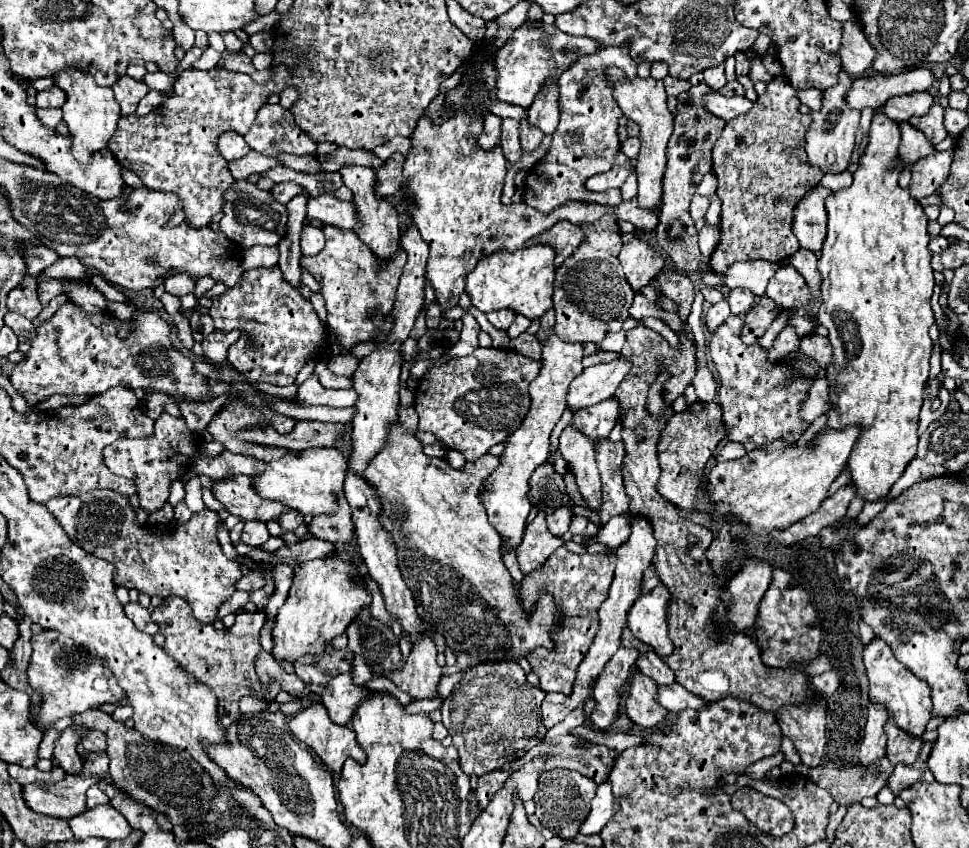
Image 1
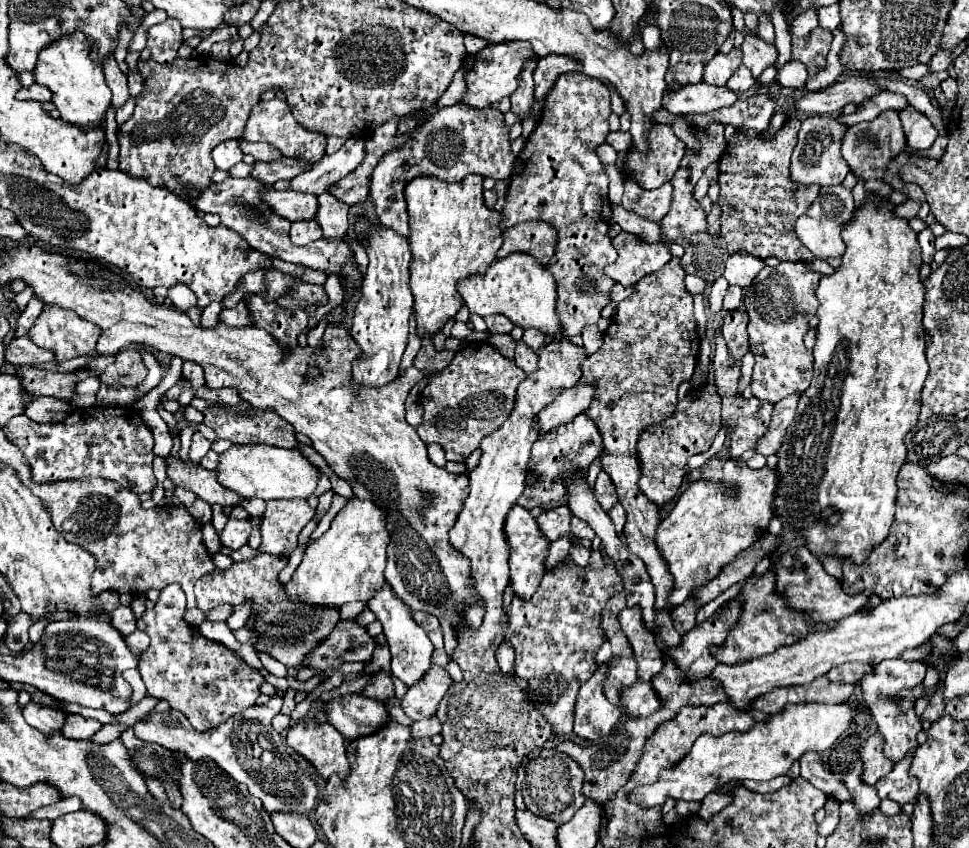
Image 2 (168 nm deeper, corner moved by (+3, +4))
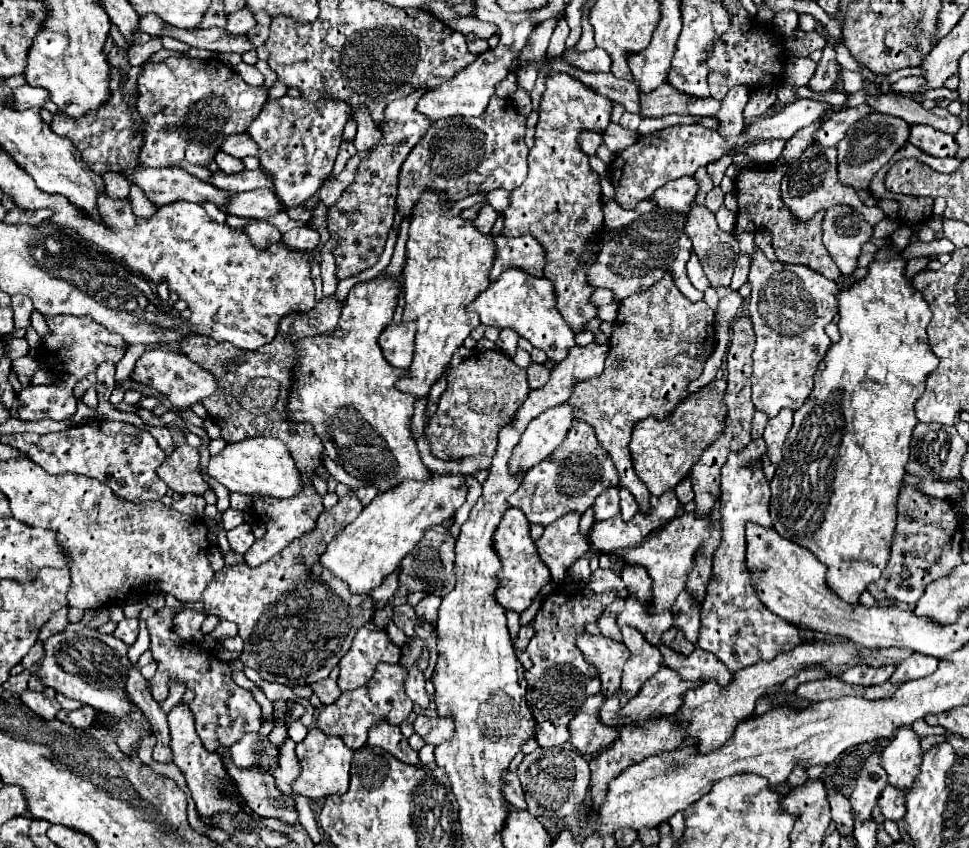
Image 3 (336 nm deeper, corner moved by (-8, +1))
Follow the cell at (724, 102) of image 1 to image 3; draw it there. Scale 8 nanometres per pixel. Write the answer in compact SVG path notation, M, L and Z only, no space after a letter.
M666 84L654 90L654 94L642 94L642 116L662 118L670 114L678 116L712 116L720 110L720 102L714 98L698 98L676 90Z

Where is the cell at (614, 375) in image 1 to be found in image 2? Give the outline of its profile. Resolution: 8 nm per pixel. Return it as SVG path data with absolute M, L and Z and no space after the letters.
M575 385L567 391L561 391L555 397L555 401L549 403L549 407L545 407L543 411L539 411L539 417L535 417L535 423L539 427L539 437L563 423L569 423L575 415L583 413L593 399L593 391L595 387L589 385Z

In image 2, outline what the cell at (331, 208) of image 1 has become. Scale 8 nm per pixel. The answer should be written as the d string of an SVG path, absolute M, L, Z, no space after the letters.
M273 185L263 191L263 199L267 199L267 205L275 215L283 215L289 221L303 221L313 219L317 211L317 197L309 193L299 191L277 191Z

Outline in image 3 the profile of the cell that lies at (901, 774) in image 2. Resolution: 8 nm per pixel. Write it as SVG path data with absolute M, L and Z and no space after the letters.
M888 784L878 798L878 808L884 814L884 818L898 822L906 814L906 790Z

